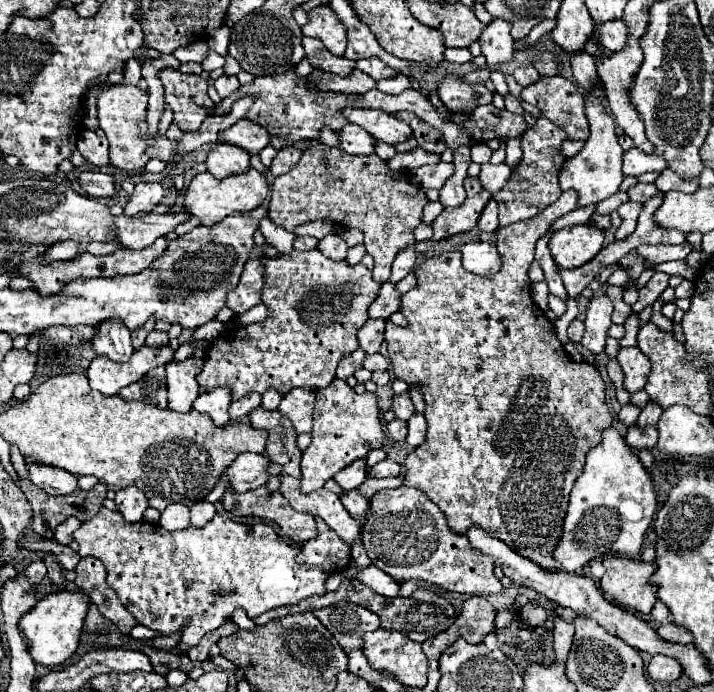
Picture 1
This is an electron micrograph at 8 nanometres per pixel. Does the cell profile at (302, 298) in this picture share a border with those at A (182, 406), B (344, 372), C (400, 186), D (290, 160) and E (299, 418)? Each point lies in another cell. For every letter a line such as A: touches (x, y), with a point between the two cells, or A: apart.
A: touches (197, 375)
B: touches (342, 360)
C: touches (373, 278)
D: apart
E: touches (298, 387)

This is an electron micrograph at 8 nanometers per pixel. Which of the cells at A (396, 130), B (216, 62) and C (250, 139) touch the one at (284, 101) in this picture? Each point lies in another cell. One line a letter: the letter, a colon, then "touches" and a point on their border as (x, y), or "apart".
A: touches (343, 114)
B: apart
C: touches (255, 121)

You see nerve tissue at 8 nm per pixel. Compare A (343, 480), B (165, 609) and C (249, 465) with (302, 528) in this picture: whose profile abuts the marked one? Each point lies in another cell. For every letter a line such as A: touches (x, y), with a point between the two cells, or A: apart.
A: apart
B: touches (288, 539)
C: touches (245, 491)

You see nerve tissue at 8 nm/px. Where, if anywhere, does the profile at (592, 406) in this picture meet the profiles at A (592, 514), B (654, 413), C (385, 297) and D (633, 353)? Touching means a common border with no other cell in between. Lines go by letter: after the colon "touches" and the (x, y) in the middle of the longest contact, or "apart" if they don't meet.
A: touches (569, 495)
B: apart
C: touches (400, 301)
D: apart

